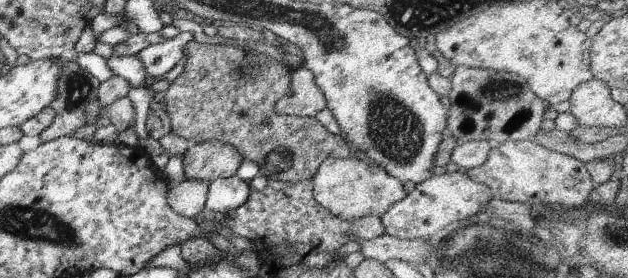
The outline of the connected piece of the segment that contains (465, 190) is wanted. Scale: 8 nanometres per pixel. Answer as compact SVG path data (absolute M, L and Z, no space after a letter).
M454 171L433 175L424 179L421 183L410 189L410 194L401 201L393 204L380 218L383 227L391 232L396 238L414 240L420 237L428 237L430 240L444 236L444 233L453 229L457 224L467 222L468 218L480 211L480 206L485 202L494 199L489 187L476 182L468 175Z

